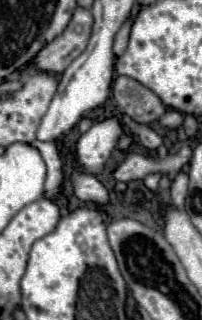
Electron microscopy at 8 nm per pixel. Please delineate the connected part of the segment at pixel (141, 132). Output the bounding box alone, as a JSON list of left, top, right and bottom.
[122,116,162,152]

